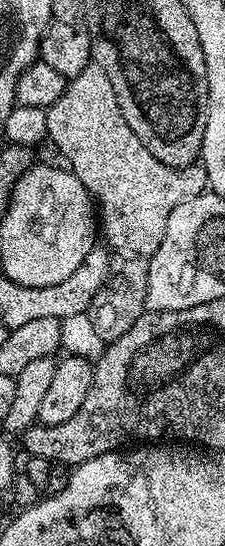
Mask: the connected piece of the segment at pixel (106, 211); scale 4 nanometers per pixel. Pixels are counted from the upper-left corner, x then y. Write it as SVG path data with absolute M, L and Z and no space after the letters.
M90 63L78 76L66 83L64 94L54 102L45 113L47 118L47 136L67 160L69 170L79 178L90 197L96 201L99 228L107 240L106 245L127 258L142 256L148 258L158 249L166 232L167 218L171 210L191 198L200 196L208 187L204 165L189 165L185 168L173 168L155 159L138 136L129 127L117 105L115 90L99 65Z

